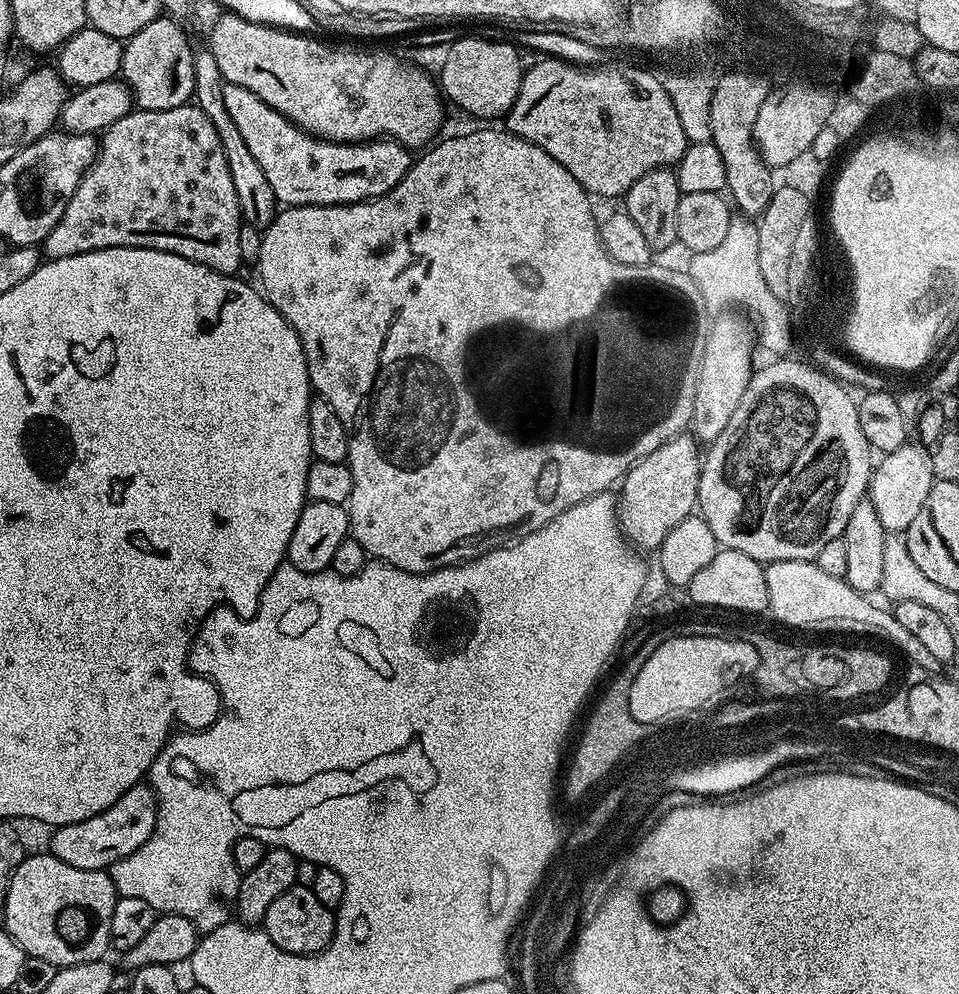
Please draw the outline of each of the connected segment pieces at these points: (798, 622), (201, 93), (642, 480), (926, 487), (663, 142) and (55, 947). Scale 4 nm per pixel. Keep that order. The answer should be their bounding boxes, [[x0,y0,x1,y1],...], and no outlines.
[[764,560,938,673],[194,50,278,230],[618,435,702,549],[866,442,934,533],[506,58,690,198],[2,851,118,969]]

